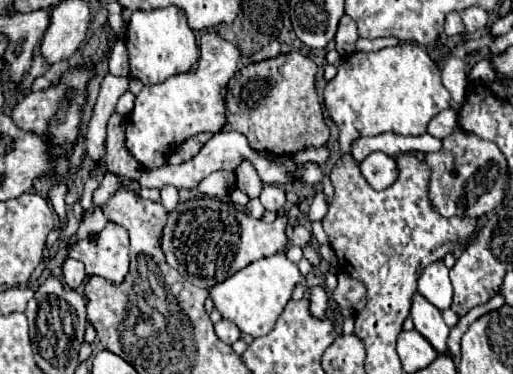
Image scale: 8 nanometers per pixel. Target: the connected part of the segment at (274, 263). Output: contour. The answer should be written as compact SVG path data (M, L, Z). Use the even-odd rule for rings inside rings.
M281 251L281 253L275 253L271 257L263 257L251 265L247 265L245 269L237 271L233 277L225 279L223 283L217 283L209 293L213 297L215 307L219 309L219 313L225 319L233 321L243 333L265 340L288 330L293 311L301 302L291 301L291 295L293 295L293 289L297 283L305 283L305 277L301 275L297 263L289 261L287 255Z

